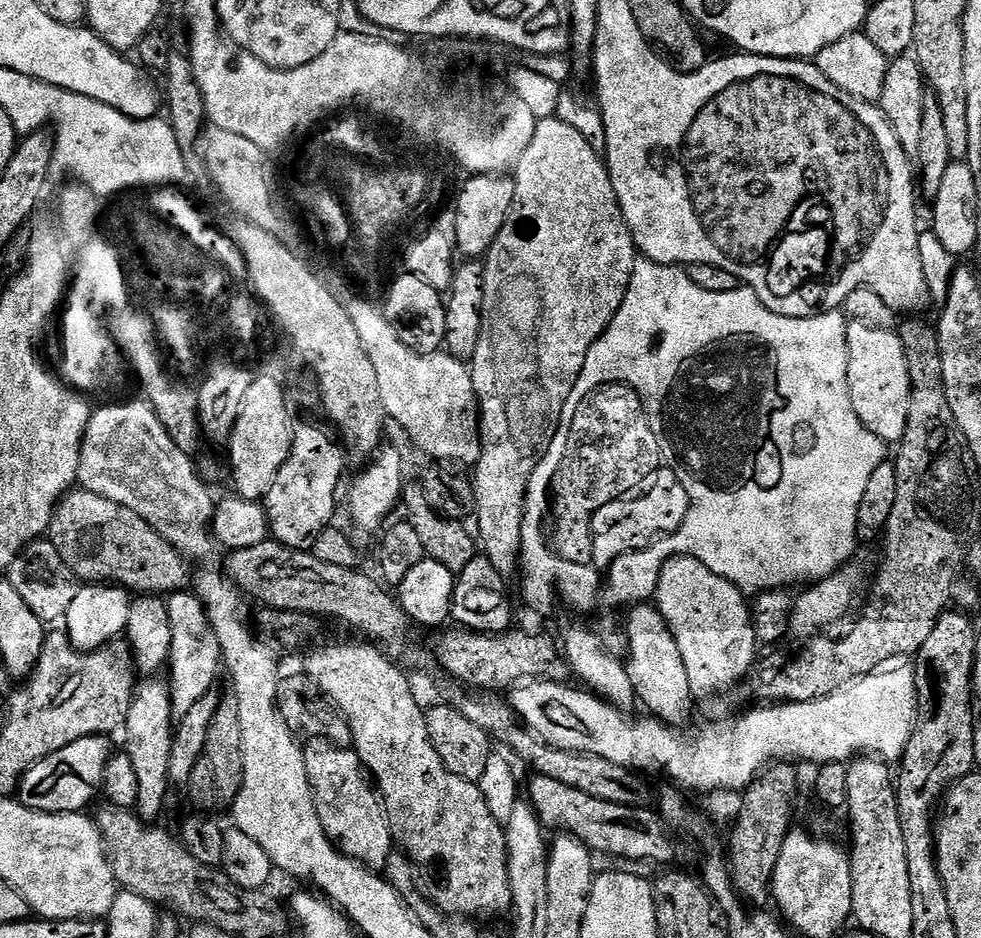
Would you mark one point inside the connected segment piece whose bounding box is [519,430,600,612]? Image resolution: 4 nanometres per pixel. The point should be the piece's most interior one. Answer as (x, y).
(545, 573)

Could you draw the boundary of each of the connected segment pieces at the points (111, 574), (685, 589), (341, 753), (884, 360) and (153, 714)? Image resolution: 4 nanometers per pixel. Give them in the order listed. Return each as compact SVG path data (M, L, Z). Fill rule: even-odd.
M83 490L69 492L57 504L46 536L81 582L119 586L132 594L171 594L189 587L192 572L184 553L138 518L134 510L110 502L110 498Z
M675 556L662 566L662 574L658 578L658 586L654 597L655 607L659 608L662 618L668 624L670 634L674 634L674 642L678 642L678 651L682 654L682 662L686 662L686 675L690 678L690 690L697 701L707 696L716 696L723 688L736 684L751 673L757 663L756 626L754 612L746 601L745 593L733 586L729 580L714 574L702 562L692 556Z
M323 740L307 741L306 752L307 755L304 758L306 774L310 778L312 797L316 803L318 818L322 822L324 833L332 839L333 844L343 855L360 861L367 868L383 869L384 864L390 858L390 854L394 851L392 831L388 825L388 815L384 813L383 799L370 783L369 777L362 771L358 754L352 748L338 748Z
M855 322L848 325L848 385L850 398L854 402L854 414L858 414L860 421L885 442L899 442L908 429L908 411L910 410L910 374L906 366L906 350L895 331L887 332L871 328L865 324Z
M145 679L135 689L132 705L122 725L125 744L123 747L128 753L130 763L134 765L134 774L138 777L138 802L134 811L145 822L159 821L156 819L164 812L164 799L168 796L168 788L170 789L168 775L174 735L172 689L163 679L161 680Z

